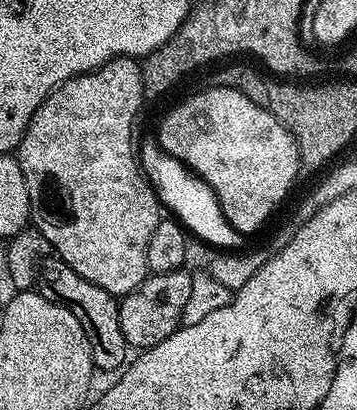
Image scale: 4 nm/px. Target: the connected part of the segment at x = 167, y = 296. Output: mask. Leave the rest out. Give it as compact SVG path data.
M185 269L150 274L131 294L121 295L118 303L120 332L124 332L127 347L141 352L168 340L183 325L190 297L194 294L194 282Z

